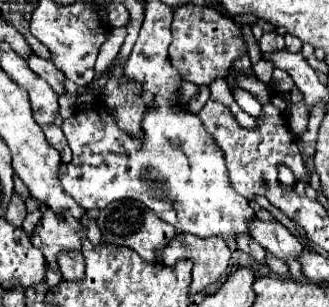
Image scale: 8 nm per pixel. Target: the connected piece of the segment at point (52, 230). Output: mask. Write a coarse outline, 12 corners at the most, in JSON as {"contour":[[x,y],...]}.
{"contour":[[43,212],[31,234],[47,264],[57,270],[61,250],[81,250],[75,220]]}

